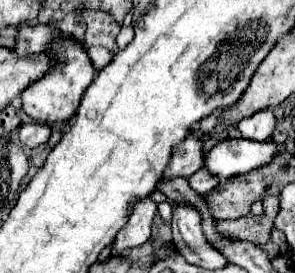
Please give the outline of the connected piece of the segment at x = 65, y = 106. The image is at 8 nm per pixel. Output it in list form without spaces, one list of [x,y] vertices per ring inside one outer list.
[[[58,39],[52,45],[56,47],[50,47],[48,51],[56,51],[56,59],[60,59],[60,63],[56,65],[56,71],[40,79],[40,83],[32,83],[32,87],[28,87],[28,91],[24,91],[22,95],[22,109],[26,111],[26,115],[38,123],[48,123],[48,125],[58,121],[70,121],[78,109],[82,93],[94,79],[90,57],[78,41]]]

